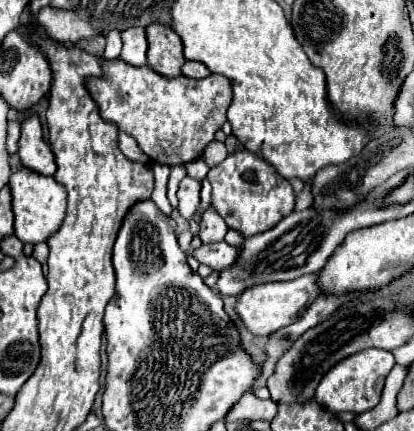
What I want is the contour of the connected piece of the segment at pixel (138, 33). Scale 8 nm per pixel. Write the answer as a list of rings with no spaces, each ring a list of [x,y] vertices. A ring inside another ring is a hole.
[[[129,28],[121,32],[123,50],[121,60],[131,66],[145,66],[147,64],[147,38],[145,28]]]

